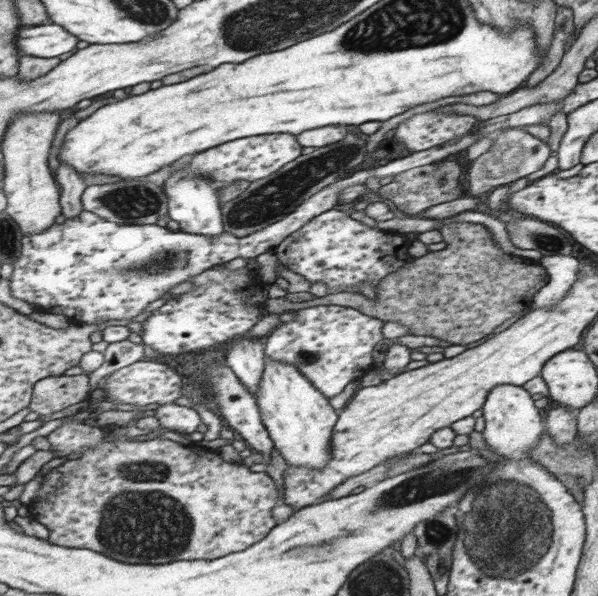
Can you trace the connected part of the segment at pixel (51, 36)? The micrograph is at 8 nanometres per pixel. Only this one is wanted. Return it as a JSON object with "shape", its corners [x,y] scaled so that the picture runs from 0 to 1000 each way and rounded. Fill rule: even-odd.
{"shape":[[[85,37],[80,42],[37,44],[30,49],[27,74],[35,92],[85,97],[120,86],[130,62]]]}

